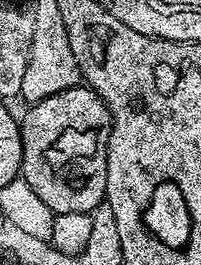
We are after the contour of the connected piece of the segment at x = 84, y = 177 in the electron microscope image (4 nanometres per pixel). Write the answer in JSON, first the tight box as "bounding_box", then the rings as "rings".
{"bounding_box":[21,87,114,215],"rings":[[[89,87],[66,89],[42,101],[35,101],[29,106],[26,114],[21,114],[22,130],[22,171],[21,177],[48,203],[48,207],[56,215],[59,213],[93,214],[106,200],[106,184],[108,183],[108,159],[106,148],[110,132],[114,126],[104,99]]]}

